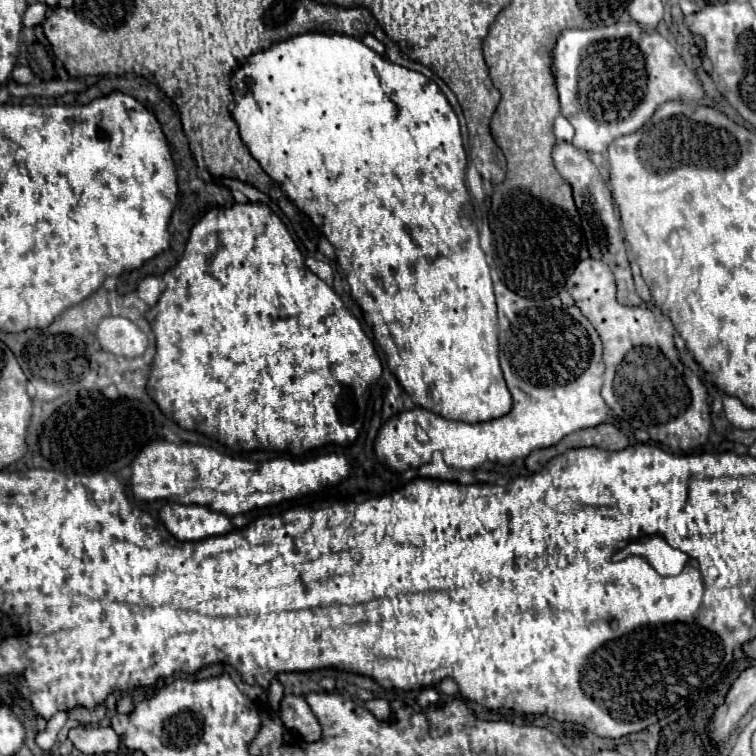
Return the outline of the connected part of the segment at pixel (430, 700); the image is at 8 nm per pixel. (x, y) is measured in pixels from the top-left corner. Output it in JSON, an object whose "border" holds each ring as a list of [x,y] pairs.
{"border":[[[425,688],[425,690],[417,696],[417,704],[423,706],[423,708],[429,708],[429,706],[433,706],[433,704],[437,704],[437,702],[439,702],[439,694],[437,694],[435,688]]]}

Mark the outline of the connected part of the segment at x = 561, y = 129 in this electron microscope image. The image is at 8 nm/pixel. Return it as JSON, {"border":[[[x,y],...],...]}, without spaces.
{"border":[[[557,116],[555,122],[553,122],[553,134],[555,134],[555,138],[557,138],[559,142],[561,142],[561,140],[571,142],[571,140],[573,140],[573,126],[571,126],[563,116]]]}

